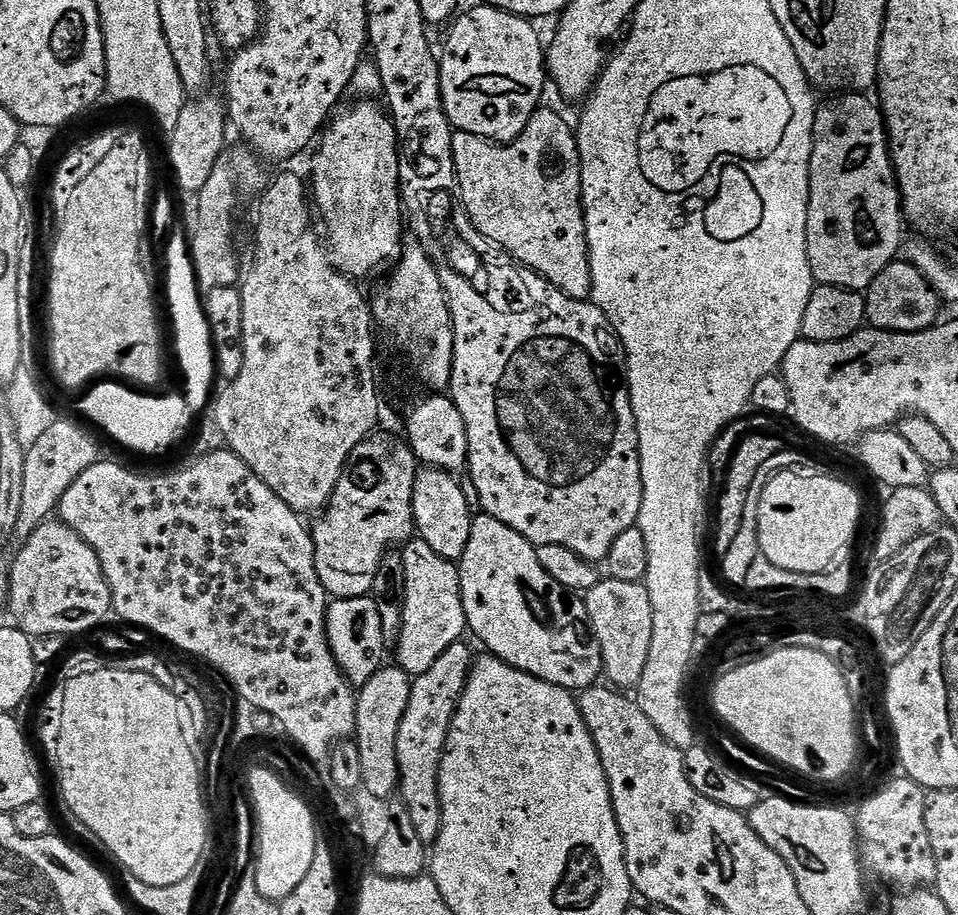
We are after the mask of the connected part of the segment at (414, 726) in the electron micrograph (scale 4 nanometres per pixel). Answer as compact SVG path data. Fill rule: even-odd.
M461 642L451 644L430 666L430 670L415 677L412 682L410 702L406 706L406 714L402 718L402 726L398 728L398 766L400 767L399 799L404 799L403 811L410 814L410 822L414 822L414 831L422 838L425 846L436 843L442 830L442 802L438 794L438 770L442 762L442 754L446 746L448 731L456 713L456 704L468 685L468 675L472 673L474 655Z

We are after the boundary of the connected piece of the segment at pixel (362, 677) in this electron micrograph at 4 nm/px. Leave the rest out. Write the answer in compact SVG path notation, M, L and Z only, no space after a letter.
M371 595L345 600L333 599L328 606L326 630L334 658L352 685L370 682L379 668L385 667L386 645L382 634L382 617L378 614L378 606L372 601Z

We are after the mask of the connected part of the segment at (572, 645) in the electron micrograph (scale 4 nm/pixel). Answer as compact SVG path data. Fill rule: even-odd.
M477 515L472 522L470 542L466 542L466 554L462 554L458 567L467 631L473 632L491 655L559 688L583 690L593 687L599 681L596 679L601 679L604 659L590 631L583 599L565 592L550 574L546 574L546 570L542 570L536 545L522 538L518 530L510 530L506 522L498 522L493 516Z

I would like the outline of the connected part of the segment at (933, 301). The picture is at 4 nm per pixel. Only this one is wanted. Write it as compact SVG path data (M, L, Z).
M900 258L888 264L886 270L882 270L878 278L874 278L866 292L870 298L864 301L864 315L871 327L887 332L921 332L935 328L941 319L940 296L930 286L927 275L919 272L916 265L907 259Z

